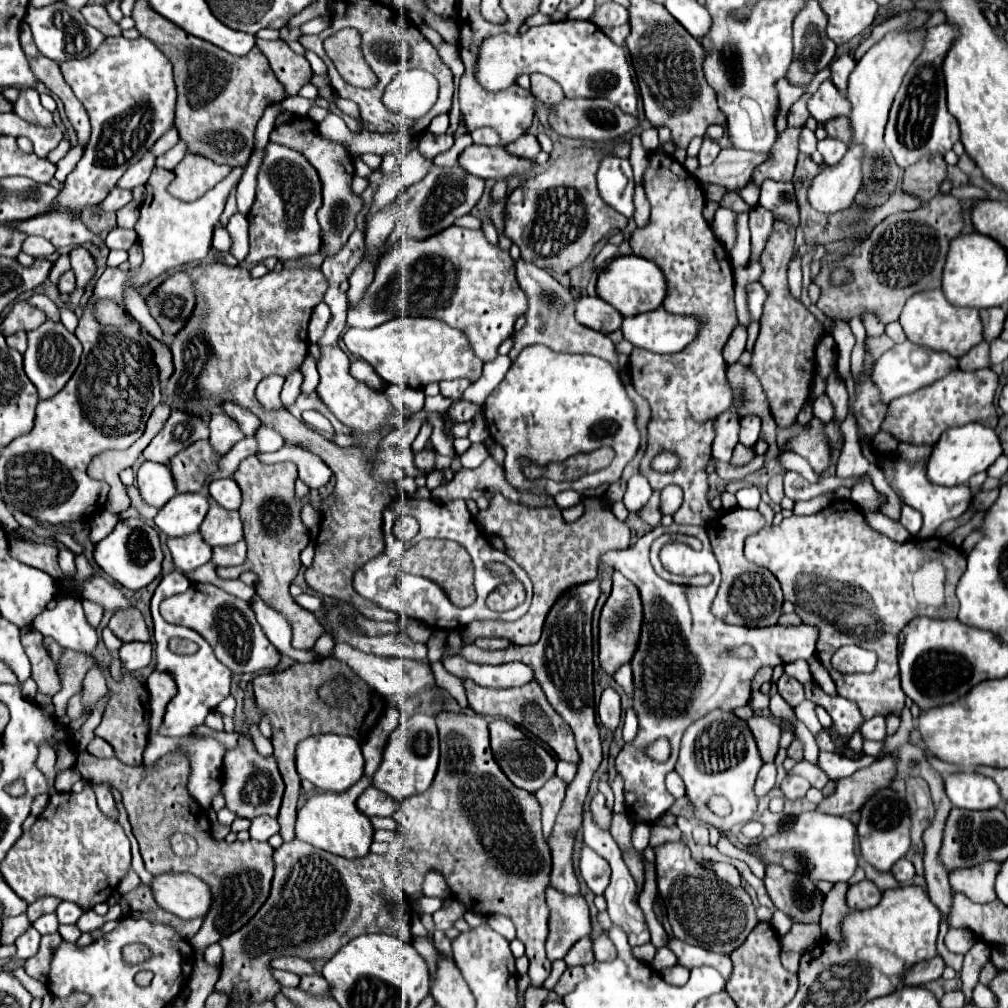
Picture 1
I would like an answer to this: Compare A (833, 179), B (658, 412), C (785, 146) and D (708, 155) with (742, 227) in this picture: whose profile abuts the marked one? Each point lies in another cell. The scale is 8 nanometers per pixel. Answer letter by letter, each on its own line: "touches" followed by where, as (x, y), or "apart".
A: apart
B: touches (730, 260)
C: apart
D: apart

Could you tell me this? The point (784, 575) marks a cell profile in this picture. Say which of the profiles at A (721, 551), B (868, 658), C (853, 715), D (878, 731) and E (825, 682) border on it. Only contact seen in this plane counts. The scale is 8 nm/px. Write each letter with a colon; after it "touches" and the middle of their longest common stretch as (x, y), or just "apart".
A: touches (761, 565)
B: touches (854, 672)
C: touches (853, 702)
D: touches (875, 715)
E: touches (828, 673)

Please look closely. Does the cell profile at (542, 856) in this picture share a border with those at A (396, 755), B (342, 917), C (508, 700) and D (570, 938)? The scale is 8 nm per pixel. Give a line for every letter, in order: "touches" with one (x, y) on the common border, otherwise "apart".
A: touches (435, 771)
B: touches (400, 873)
C: touches (482, 715)
D: touches (547, 925)

